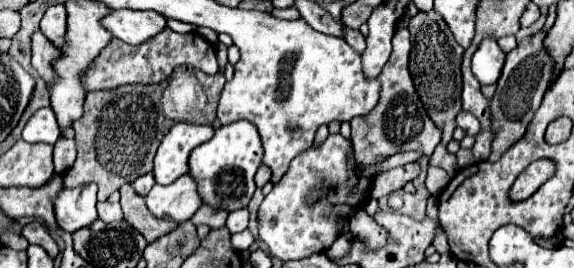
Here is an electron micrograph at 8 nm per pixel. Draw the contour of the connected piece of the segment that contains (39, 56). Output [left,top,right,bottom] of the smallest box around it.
[31,33,59,87]

